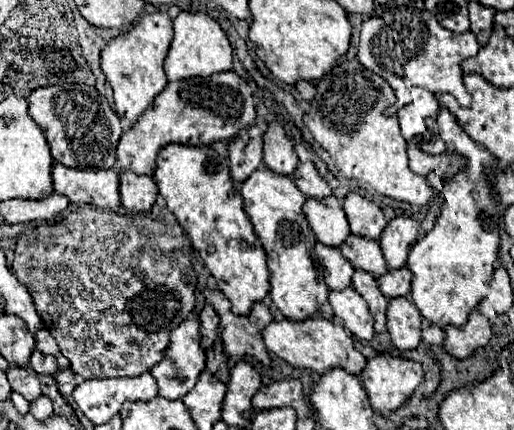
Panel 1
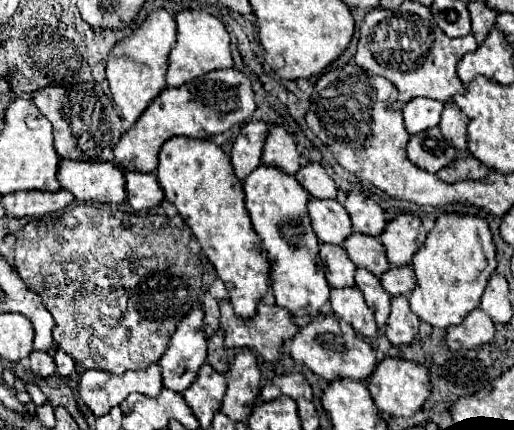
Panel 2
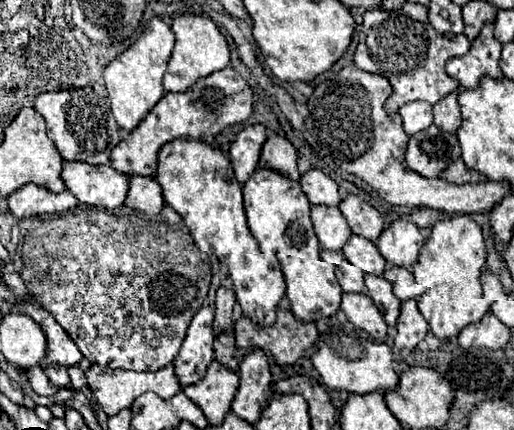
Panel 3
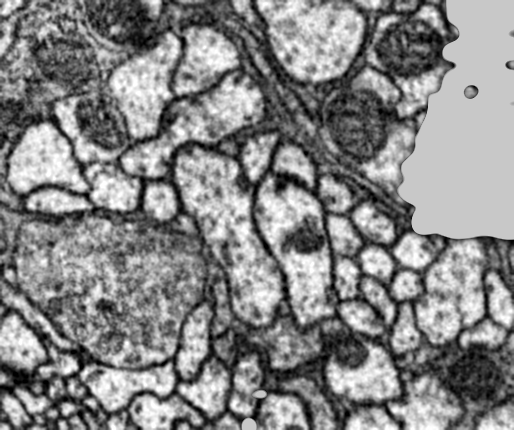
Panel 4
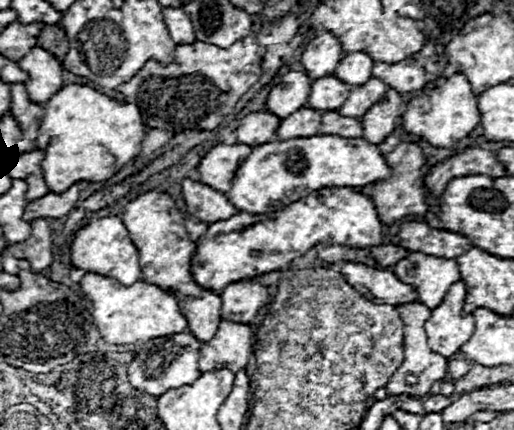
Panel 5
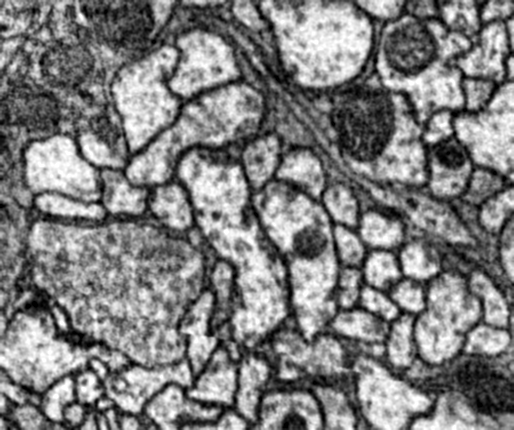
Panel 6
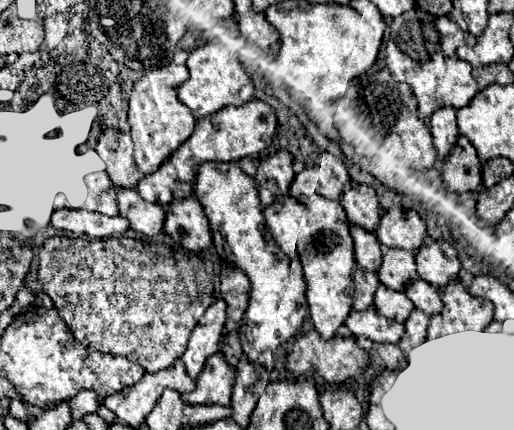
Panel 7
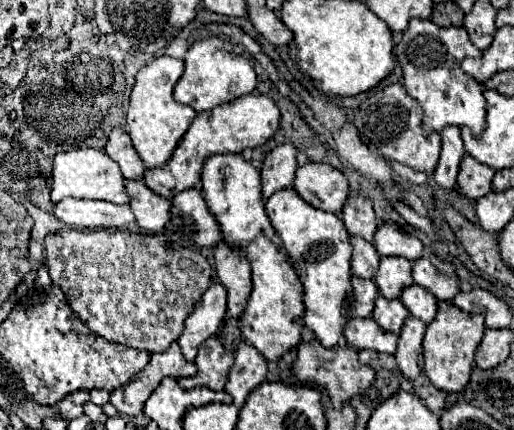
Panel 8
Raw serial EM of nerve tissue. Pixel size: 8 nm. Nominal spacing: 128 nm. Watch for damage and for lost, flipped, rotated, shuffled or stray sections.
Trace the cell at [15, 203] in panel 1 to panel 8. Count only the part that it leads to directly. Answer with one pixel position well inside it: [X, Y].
[79, 213]

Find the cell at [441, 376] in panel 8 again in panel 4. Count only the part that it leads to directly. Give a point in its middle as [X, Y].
[454, 300]

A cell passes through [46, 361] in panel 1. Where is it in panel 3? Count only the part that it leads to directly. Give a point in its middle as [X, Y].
[58, 376]

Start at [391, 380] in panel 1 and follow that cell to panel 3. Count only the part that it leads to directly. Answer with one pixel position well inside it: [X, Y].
[423, 401]

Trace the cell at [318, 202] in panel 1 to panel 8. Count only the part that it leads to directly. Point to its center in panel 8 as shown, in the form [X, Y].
[365, 264]

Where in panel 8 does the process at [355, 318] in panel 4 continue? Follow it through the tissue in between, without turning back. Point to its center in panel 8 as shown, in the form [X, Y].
[361, 334]

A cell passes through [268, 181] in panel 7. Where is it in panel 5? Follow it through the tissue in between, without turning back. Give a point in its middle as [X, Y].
[203, 202]

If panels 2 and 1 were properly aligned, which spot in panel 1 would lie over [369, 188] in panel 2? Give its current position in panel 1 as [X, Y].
[371, 195]

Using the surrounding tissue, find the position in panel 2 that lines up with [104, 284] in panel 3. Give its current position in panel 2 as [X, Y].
[97, 283]

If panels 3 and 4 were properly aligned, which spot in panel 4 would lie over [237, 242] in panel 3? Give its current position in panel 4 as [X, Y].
[244, 243]

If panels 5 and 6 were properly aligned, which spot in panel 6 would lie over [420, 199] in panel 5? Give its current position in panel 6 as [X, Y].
[292, 371]

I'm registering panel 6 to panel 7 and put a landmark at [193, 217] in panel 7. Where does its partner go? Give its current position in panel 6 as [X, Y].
[185, 204]

